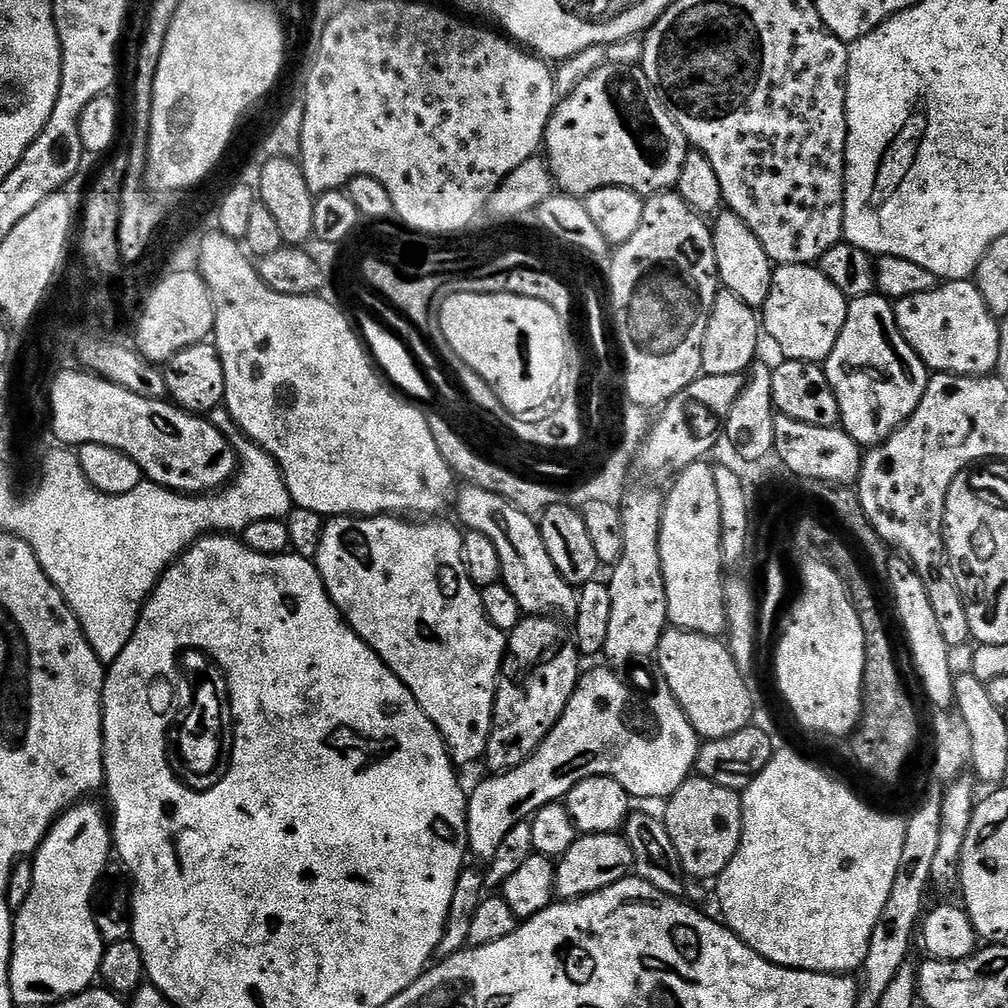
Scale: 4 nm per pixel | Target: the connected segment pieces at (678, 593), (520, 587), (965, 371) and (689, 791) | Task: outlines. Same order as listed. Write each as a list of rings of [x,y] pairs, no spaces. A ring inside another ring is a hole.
[[[701,462],[686,466],[675,477],[676,480],[663,497],[662,518],[660,519],[660,557],[662,558],[662,578],[666,582],[666,602],[668,622],[671,627],[687,632],[697,632],[703,636],[725,635],[728,623],[724,610],[724,581],[726,565],[724,552],[720,548],[720,511],[718,510],[718,486],[714,486],[714,467]]]
[[[471,486],[461,489],[454,500],[454,508],[456,504],[457,510],[460,511],[459,523],[465,529],[486,534],[486,538],[494,542],[498,549],[503,587],[508,587],[508,592],[516,599],[521,613],[540,614],[547,610],[560,618],[575,618],[578,614],[577,589],[566,583],[562,574],[558,574],[554,562],[550,562],[550,554],[546,554],[546,546],[542,542],[537,521],[518,510],[518,506],[506,502],[506,498],[496,492]]]
[[[971,279],[950,280],[937,283],[936,287],[920,294],[910,294],[895,301],[896,325],[918,358],[933,373],[949,372],[955,376],[986,376],[996,372],[998,362],[997,317],[986,306],[982,294]]]
[[[693,774],[686,782],[682,782],[682,786],[678,786],[674,795],[668,797],[663,808],[662,821],[677,851],[683,871],[691,879],[693,876],[696,880],[715,881],[722,874],[722,870],[730,866],[730,858],[734,858],[740,845],[742,838],[741,793],[737,789],[718,786],[718,782],[710,782],[704,776]]]

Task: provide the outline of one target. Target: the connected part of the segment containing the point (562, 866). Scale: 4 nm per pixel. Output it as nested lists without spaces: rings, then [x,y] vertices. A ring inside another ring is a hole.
[[[590,832],[577,835],[576,840],[568,850],[559,857],[556,864],[556,890],[555,895],[561,901],[579,900],[581,896],[589,896],[601,892],[606,886],[625,879],[633,871],[635,856],[624,834],[620,832]]]

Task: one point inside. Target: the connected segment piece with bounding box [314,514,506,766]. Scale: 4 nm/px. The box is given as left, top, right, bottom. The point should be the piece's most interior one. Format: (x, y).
(403, 587)

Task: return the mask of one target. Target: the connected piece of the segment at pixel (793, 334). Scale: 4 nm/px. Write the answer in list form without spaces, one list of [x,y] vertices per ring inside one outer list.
[[[781,264],[773,271],[770,292],[762,309],[762,328],[780,347],[785,360],[820,364],[828,359],[848,313],[848,297],[811,264]]]

